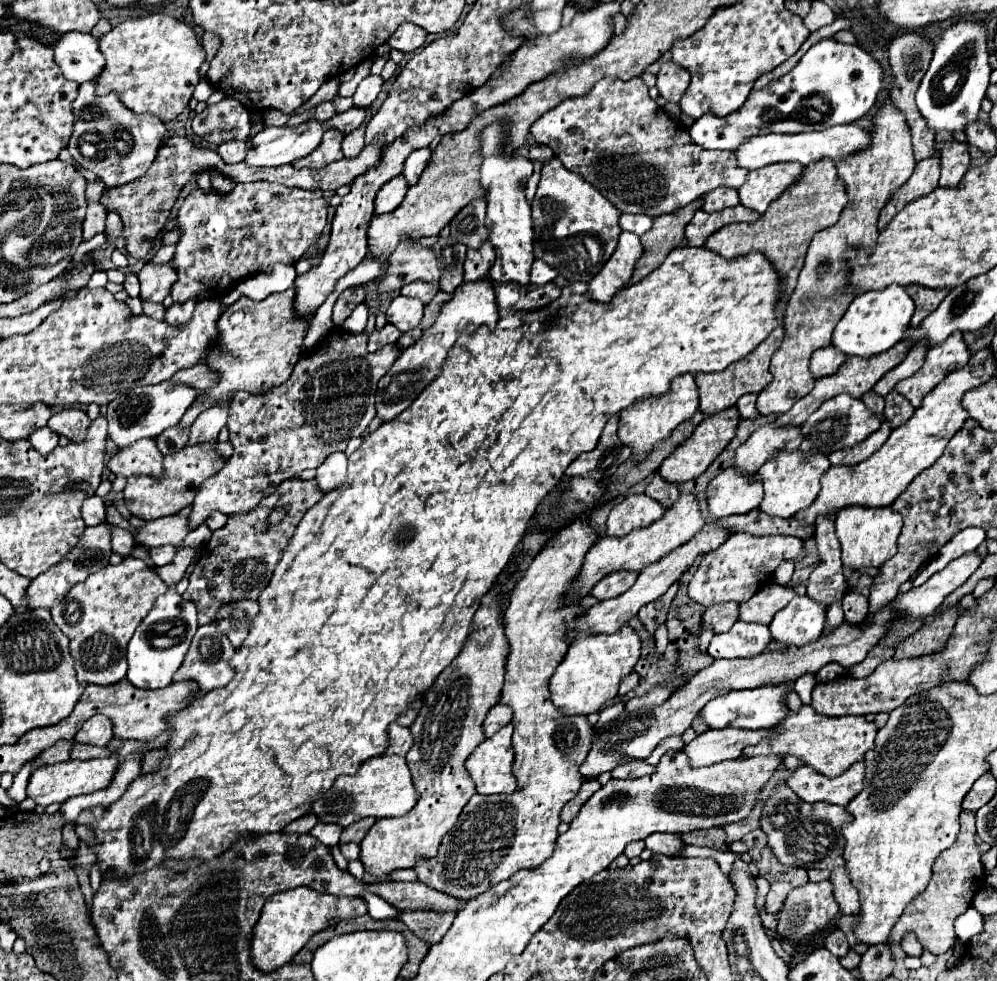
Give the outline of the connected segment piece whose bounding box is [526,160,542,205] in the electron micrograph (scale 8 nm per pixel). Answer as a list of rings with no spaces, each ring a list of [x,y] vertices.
[[[534,160],[533,164],[534,164],[534,173],[528,180],[526,186],[526,199],[530,205],[532,204],[532,201],[536,193],[537,185],[540,179],[540,171],[542,167],[542,164],[537,160]]]

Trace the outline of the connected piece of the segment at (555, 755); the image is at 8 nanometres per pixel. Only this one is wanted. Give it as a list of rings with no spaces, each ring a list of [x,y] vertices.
[[[574,521],[564,531],[560,531],[552,543],[540,551],[540,555],[532,561],[526,575],[520,579],[516,589],[512,591],[510,605],[502,617],[506,639],[510,643],[506,657],[506,681],[502,687],[500,703],[506,703],[514,711],[514,777],[518,779],[518,789],[512,795],[474,795],[468,805],[462,809],[460,821],[444,835],[438,855],[432,859],[422,859],[416,863],[414,871],[422,883],[428,887],[452,895],[460,901],[470,901],[476,895],[488,891],[492,885],[512,877],[520,869],[536,869],[544,863],[554,851],[554,843],[558,839],[560,825],[560,809],[576,797],[582,775],[578,767],[586,759],[592,743],[594,729],[590,727],[584,715],[564,715],[558,707],[552,707],[548,679],[554,669],[564,659],[570,639],[568,633],[576,629],[576,619],[584,615],[584,607],[580,607],[582,597],[570,595],[572,581],[578,577],[580,567],[584,565],[584,555],[598,541],[596,529],[586,521]]]

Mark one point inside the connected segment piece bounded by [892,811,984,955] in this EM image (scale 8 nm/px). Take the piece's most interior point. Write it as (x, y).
(957, 875)

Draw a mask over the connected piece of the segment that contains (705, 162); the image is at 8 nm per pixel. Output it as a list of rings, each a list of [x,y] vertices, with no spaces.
[[[616,77],[600,79],[588,95],[566,99],[552,111],[544,113],[532,125],[530,133],[538,145],[552,147],[554,157],[560,159],[568,171],[588,179],[588,183],[600,189],[600,193],[622,213],[646,213],[650,217],[672,213],[716,187],[740,189],[748,175],[748,171],[738,167],[734,151],[708,151],[696,147],[688,135],[688,127],[684,127],[680,119],[670,117],[654,99],[650,99],[648,87],[640,77],[630,81]]]

